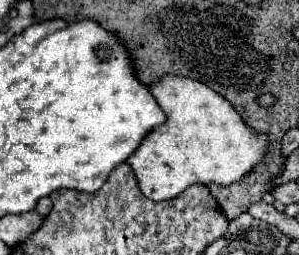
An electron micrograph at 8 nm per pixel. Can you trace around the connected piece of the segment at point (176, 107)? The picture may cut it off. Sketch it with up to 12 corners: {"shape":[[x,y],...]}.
{"shape":[[151,85],[167,123],[127,161],[145,197],[239,183],[267,157],[211,87]]}

